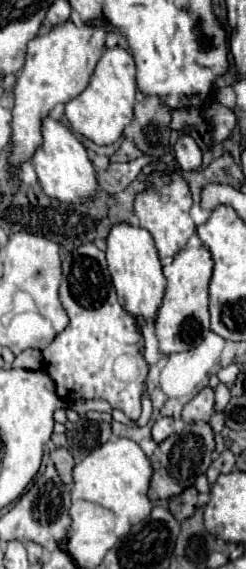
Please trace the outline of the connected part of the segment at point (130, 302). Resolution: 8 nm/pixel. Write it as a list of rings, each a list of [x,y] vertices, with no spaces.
[[[129,222],[113,224],[107,236],[107,266],[121,306],[141,322],[153,320],[165,294],[165,276],[151,234],[141,226],[131,226]]]

